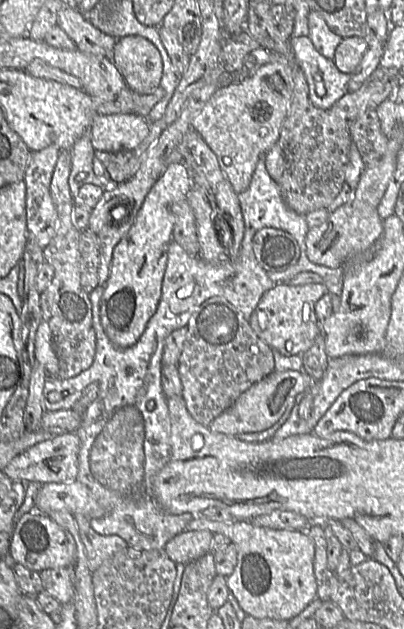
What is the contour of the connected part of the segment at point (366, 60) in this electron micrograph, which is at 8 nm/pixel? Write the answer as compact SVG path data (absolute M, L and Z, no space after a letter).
M367 29L364 38L367 41L367 50L359 66L351 74L348 83L348 90L353 92L359 90L372 73L379 68L385 46L385 43L380 41L371 29Z

